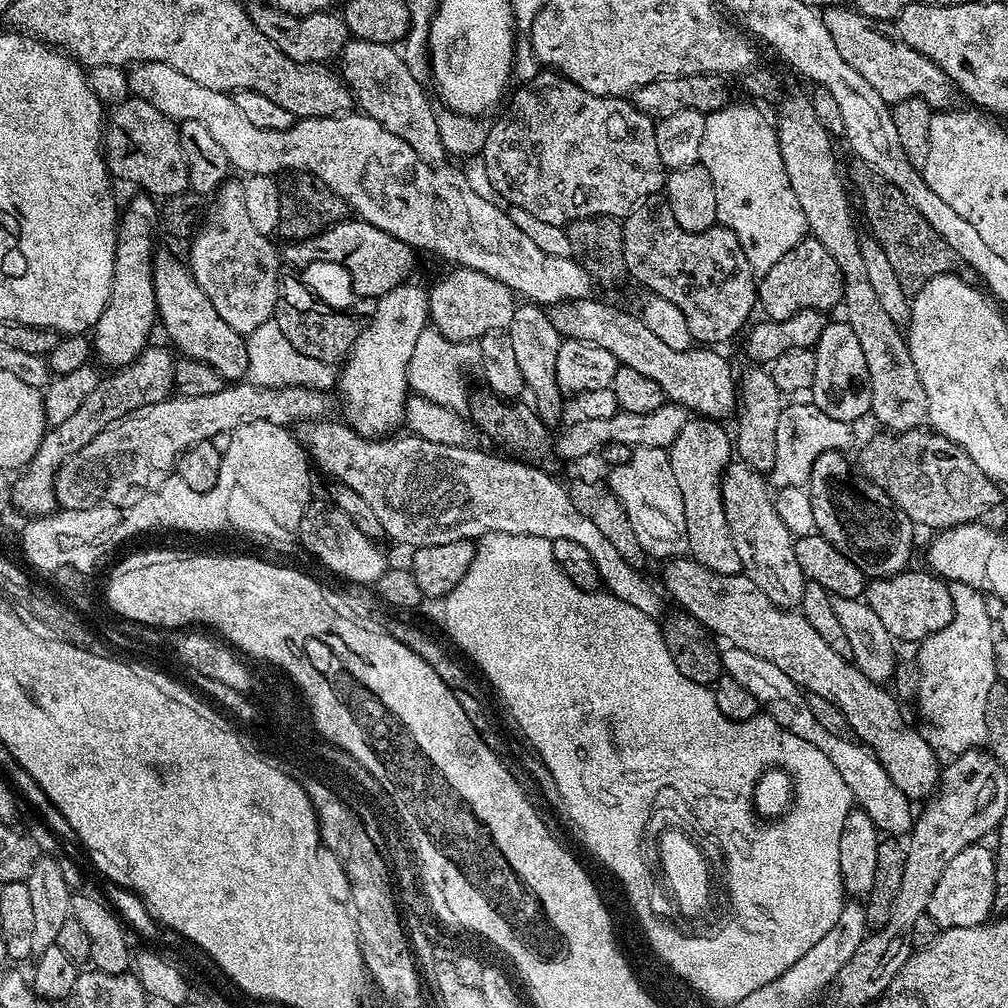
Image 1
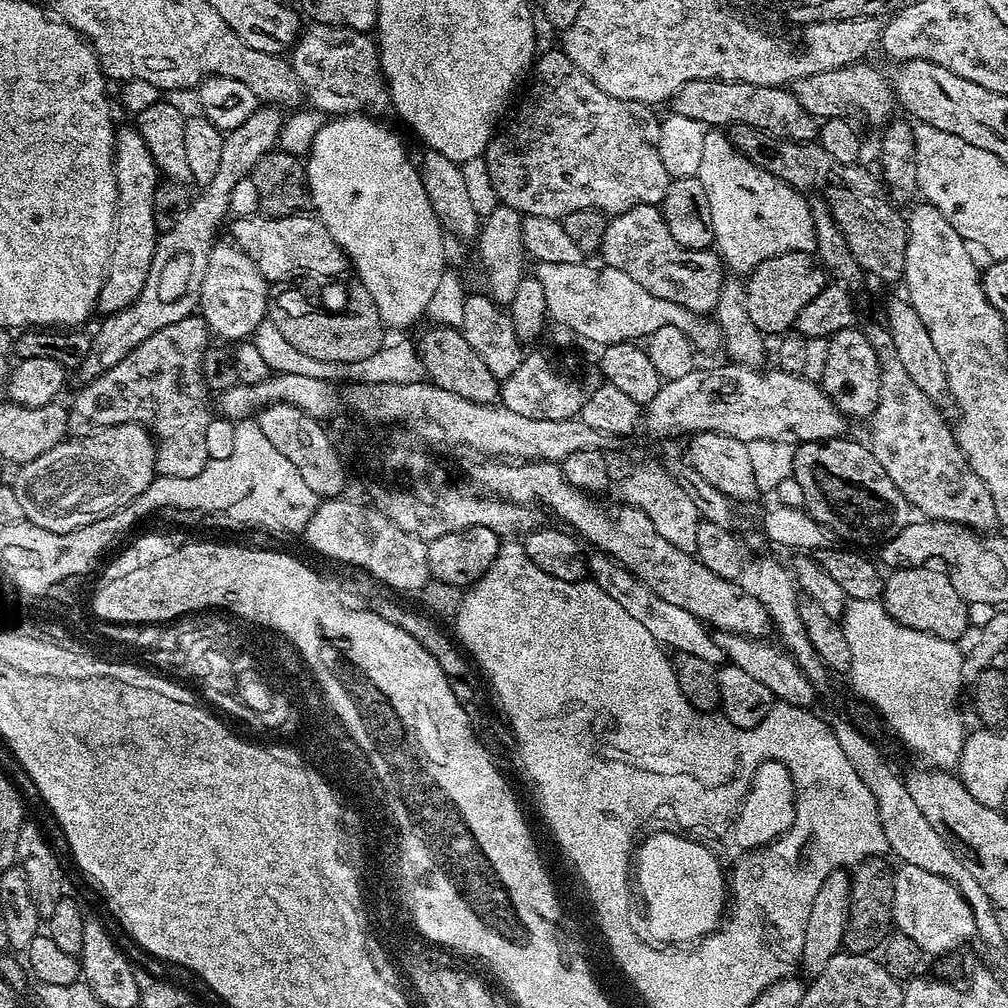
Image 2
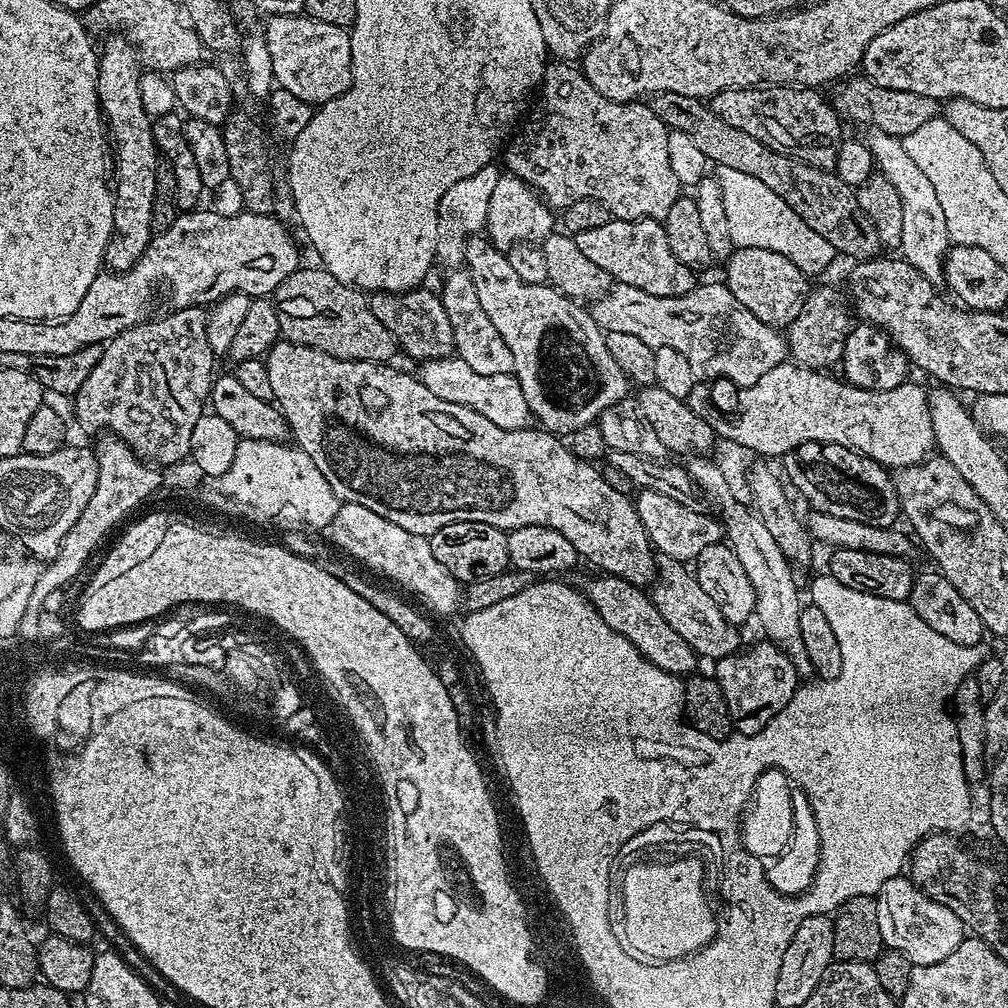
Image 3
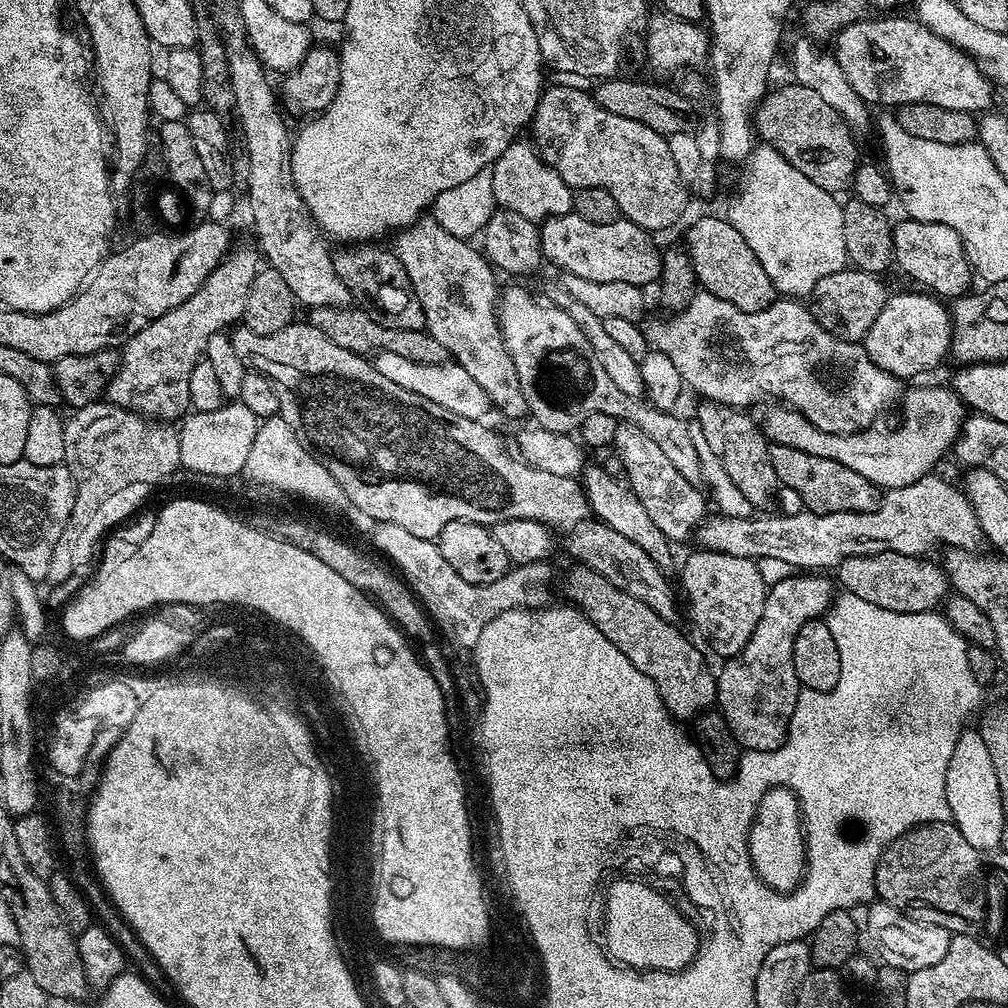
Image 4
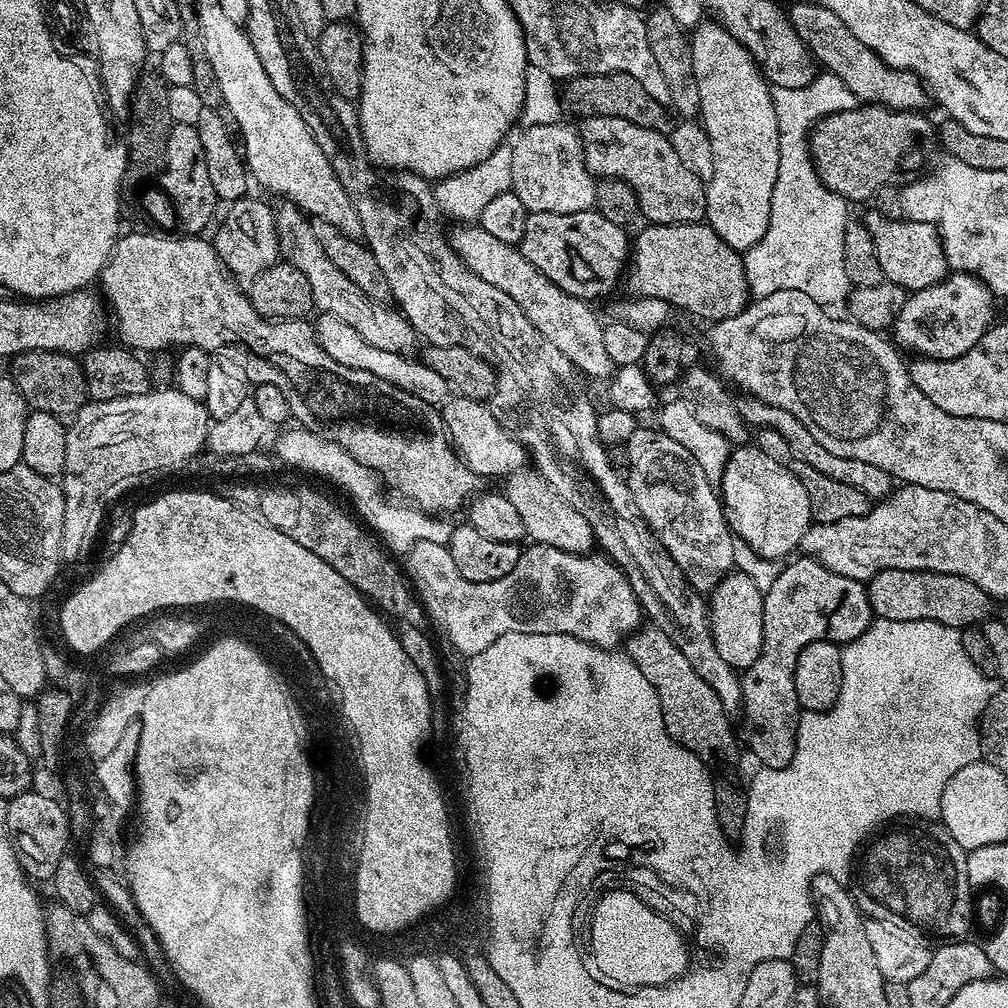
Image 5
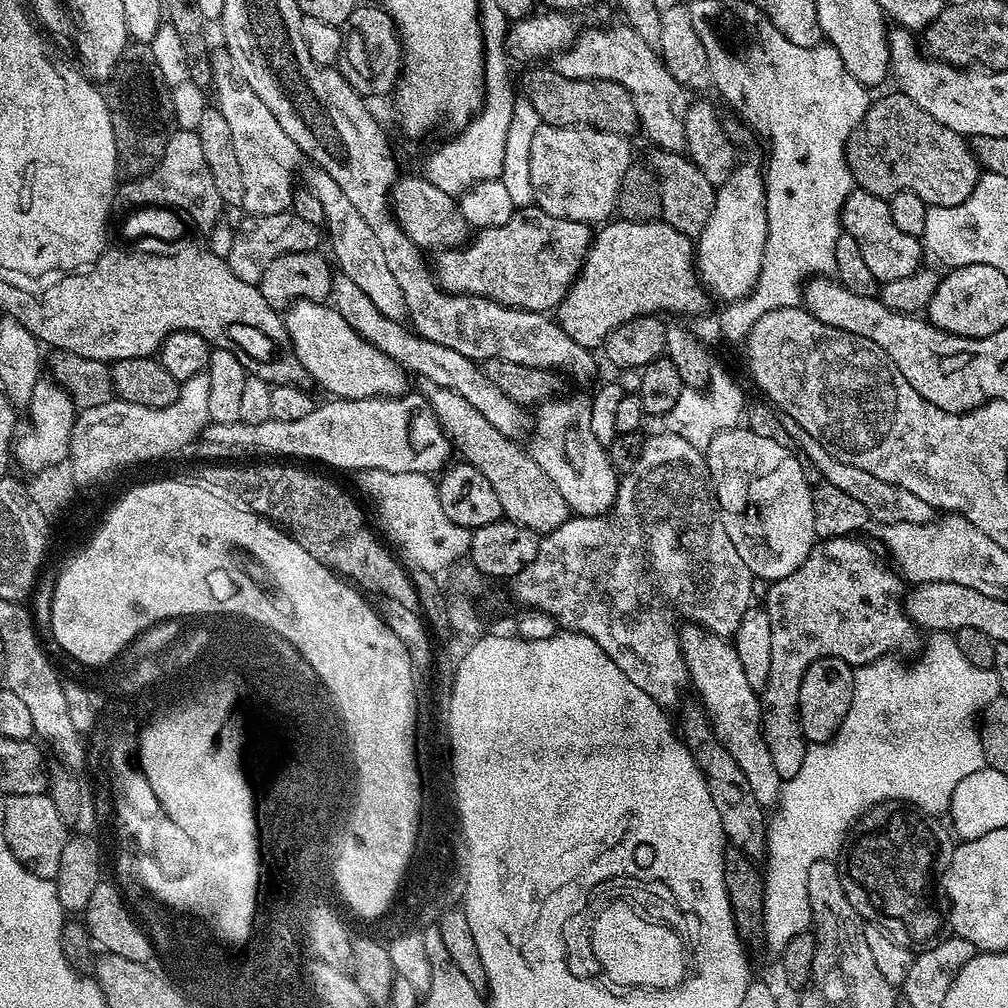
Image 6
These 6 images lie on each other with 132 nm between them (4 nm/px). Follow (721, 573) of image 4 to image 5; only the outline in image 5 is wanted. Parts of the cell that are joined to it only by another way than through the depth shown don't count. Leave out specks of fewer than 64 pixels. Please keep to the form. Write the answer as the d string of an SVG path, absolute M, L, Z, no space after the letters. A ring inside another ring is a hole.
M733 570L710 593L707 606L708 619L712 622L714 646L718 654L722 654L722 662L737 670L749 668L754 658L762 654L764 593L758 590L758 586L754 586L750 578L746 578L746 574Z

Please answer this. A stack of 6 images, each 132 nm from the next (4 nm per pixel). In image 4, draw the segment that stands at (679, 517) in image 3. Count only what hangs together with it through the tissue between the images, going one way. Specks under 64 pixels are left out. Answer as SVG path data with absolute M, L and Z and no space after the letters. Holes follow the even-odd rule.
M936 475L923 476L918 482L910 482L910 486L887 489L880 505L872 512L822 514L803 510L792 515L757 515L749 519L712 514L696 529L694 536L704 543L701 545L707 551L734 554L757 562L762 558L778 558L778 562L790 562L793 570L832 570L846 558L883 552L927 557L939 544L948 548L979 549L980 523L968 497L957 485L955 488Z

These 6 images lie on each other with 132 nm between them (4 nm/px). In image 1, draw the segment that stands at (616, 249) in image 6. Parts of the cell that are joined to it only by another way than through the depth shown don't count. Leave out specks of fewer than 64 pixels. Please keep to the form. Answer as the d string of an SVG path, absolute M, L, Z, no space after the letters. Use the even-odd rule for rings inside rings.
M805 238L769 270L758 284L758 304L770 320L789 320L802 308L829 310L844 299L844 276L838 262L815 238Z

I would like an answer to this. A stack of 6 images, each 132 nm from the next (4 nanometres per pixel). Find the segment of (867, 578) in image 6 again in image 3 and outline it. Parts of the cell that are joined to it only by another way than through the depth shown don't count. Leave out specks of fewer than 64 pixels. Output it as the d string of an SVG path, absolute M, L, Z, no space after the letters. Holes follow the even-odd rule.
M764 638L761 641L761 644L741 647L714 664L716 681L722 686L722 698L726 698L735 731L742 736L762 731L766 722L790 703L798 687L798 675L787 654L771 640Z

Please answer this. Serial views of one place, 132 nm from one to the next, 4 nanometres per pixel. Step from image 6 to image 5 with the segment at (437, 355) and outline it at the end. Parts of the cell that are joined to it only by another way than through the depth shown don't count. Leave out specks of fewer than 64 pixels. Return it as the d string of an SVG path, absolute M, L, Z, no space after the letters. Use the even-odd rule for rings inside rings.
M281 203L281 208L275 209L276 233L280 239L280 251L283 259L293 264L302 274L306 274L306 282L310 282L313 305L323 314L334 314L334 318L342 318L346 326L354 326L370 346L378 346L378 350L390 350L391 352L411 353L412 347L418 343L412 323L404 317L403 312L387 303L370 298L330 258L326 258L322 251L322 245L318 238L314 238L312 220L301 212L295 204ZM389 306L389 308L387 308Z

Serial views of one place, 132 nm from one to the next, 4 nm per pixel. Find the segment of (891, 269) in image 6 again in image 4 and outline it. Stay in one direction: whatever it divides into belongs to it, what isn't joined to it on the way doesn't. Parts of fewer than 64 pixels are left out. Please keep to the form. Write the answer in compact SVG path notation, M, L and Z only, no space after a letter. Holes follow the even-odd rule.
M904 218L900 225L897 223L893 227L892 241L895 267L900 267L916 283L913 285L940 298L962 296L973 287L972 264L968 260L962 238L950 226Z

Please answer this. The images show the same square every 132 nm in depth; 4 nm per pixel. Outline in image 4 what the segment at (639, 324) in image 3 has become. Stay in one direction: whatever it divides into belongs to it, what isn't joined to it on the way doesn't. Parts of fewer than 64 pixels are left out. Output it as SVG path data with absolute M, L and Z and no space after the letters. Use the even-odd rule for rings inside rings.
M700 290L688 306L669 315L672 316L669 320L649 319L646 335L655 351L666 354L666 358L678 366L678 374L682 374L685 385L691 391L693 388L697 392L697 397L744 410L749 407L747 404L756 404L767 396L773 396L773 401L783 402L801 412L826 434L850 436L873 427L879 421L876 419L895 400L897 403L901 399L901 381L874 366L863 343L845 340L828 332L813 318L811 307L804 305L803 308L800 304L803 303L796 298L778 298L766 310L743 312L738 310L738 306Z

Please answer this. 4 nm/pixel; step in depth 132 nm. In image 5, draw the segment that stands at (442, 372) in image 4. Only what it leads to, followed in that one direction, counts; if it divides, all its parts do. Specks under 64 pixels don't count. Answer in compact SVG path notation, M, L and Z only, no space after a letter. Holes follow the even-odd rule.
M320 314L317 317L314 320L316 337L322 350L326 350L334 362L342 362L342 366L350 366L354 370L366 370L366 374L374 374L374 378L382 378L433 406L443 405L449 399L448 381L442 378L442 374L438 374L438 370L430 370L423 359L411 360L413 357L403 352L378 350L378 346L370 346L370 342L366 342L366 338L362 338L354 326L346 326L346 322L342 322L342 318L334 318L334 314Z

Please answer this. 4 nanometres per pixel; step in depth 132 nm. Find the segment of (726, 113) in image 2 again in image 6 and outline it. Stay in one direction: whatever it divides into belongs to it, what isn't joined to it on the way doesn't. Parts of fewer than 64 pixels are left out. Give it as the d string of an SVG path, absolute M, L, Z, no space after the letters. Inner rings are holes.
M892 90L889 96L884 96L881 100L873 99L869 103L862 122L858 122L845 142L844 153L855 187L885 198L899 192L913 192L918 194L918 198L922 198L924 204L933 208L949 208L958 206L958 202L966 202L982 175L971 143L950 130L950 126L938 122L938 118L930 118L930 114L926 114L926 110L918 106L918 102L899 90Z

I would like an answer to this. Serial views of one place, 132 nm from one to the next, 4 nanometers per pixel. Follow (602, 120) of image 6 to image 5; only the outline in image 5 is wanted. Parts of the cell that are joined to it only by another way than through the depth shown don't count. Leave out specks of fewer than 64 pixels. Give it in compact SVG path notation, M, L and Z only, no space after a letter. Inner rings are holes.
M621 72L576 76L563 85L562 103L569 113L573 112L574 115L580 116L579 118L626 118L626 122L634 122L634 126L646 126L646 130L665 134L671 133L674 123L673 113L665 104L658 102L658 98L650 98L638 78L630 78L630 74Z

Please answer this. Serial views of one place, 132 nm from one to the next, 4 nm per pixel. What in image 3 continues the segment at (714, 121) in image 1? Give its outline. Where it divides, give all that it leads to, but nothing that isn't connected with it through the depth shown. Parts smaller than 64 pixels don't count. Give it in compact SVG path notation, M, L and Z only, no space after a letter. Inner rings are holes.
M719 166L714 177L722 188L723 205L726 206L727 224L736 248L761 248L774 250L774 254L782 254L798 266L805 274L820 272L838 253L832 249L830 242L822 238L822 234L814 234L790 206L770 186L758 182L758 178L750 178L750 174L742 174L742 170L730 170L730 166Z

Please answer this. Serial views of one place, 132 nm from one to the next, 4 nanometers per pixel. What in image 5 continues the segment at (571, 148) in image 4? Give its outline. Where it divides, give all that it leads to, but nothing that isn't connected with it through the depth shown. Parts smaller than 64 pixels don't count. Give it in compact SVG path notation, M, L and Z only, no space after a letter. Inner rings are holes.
M590 116L583 121L584 125L579 125L580 140L584 143L584 161L593 176L597 178L607 178L609 180L621 180L626 182L634 190L634 194L638 198L638 206L640 207L639 215L645 216L648 224L695 224L705 219L704 211L706 210L706 194L704 193L705 181L698 178L698 174L690 171L689 167L682 164L678 154L674 151L671 139L665 133L655 132L654 130L646 130L646 126L634 126L634 122L626 122L626 118L606 118L605 116Z

